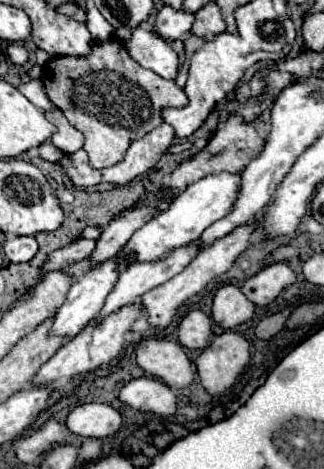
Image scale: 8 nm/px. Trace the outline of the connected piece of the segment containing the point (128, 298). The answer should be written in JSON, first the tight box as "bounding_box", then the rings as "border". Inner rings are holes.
{"bounding_box":[95,242,197,324],"border":[[[191,242],[183,248],[173,250],[165,260],[159,262],[143,262],[127,266],[113,286],[111,294],[107,296],[103,308],[95,316],[95,322],[99,324],[107,314],[113,314],[115,310],[133,304],[139,300],[147,290],[153,290],[155,286],[171,280],[177,276],[197,254],[197,242]]]}

